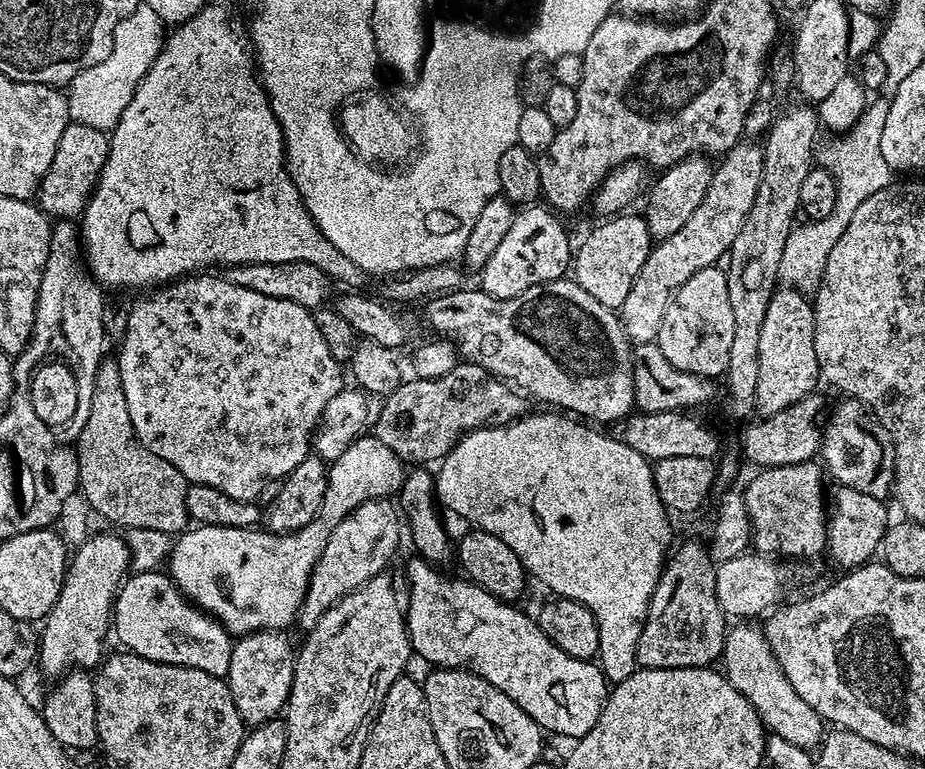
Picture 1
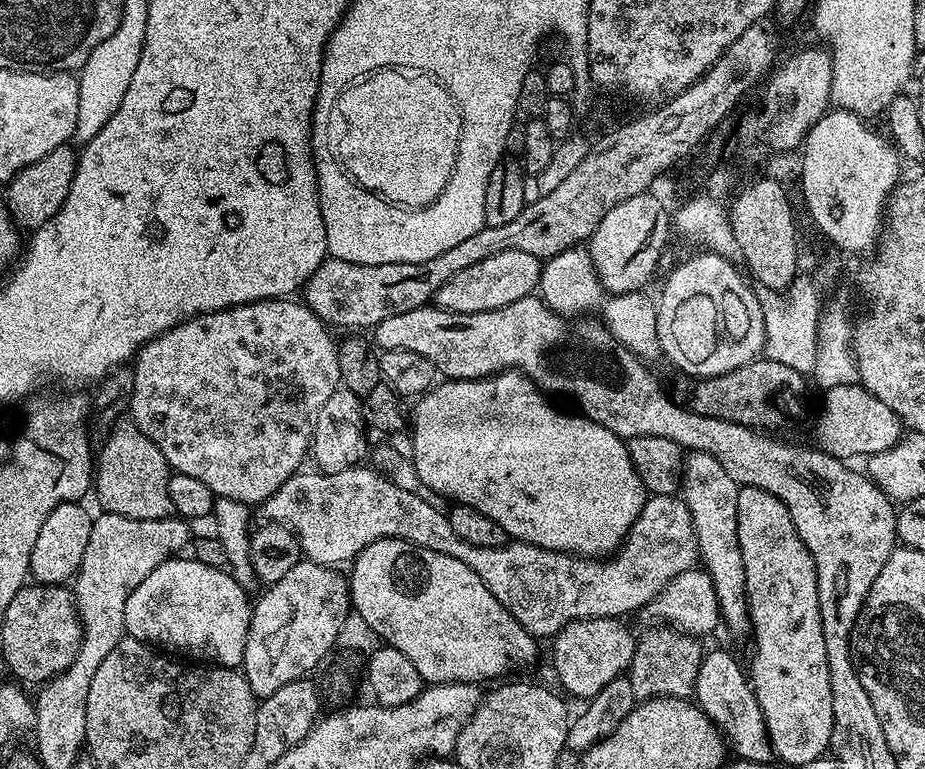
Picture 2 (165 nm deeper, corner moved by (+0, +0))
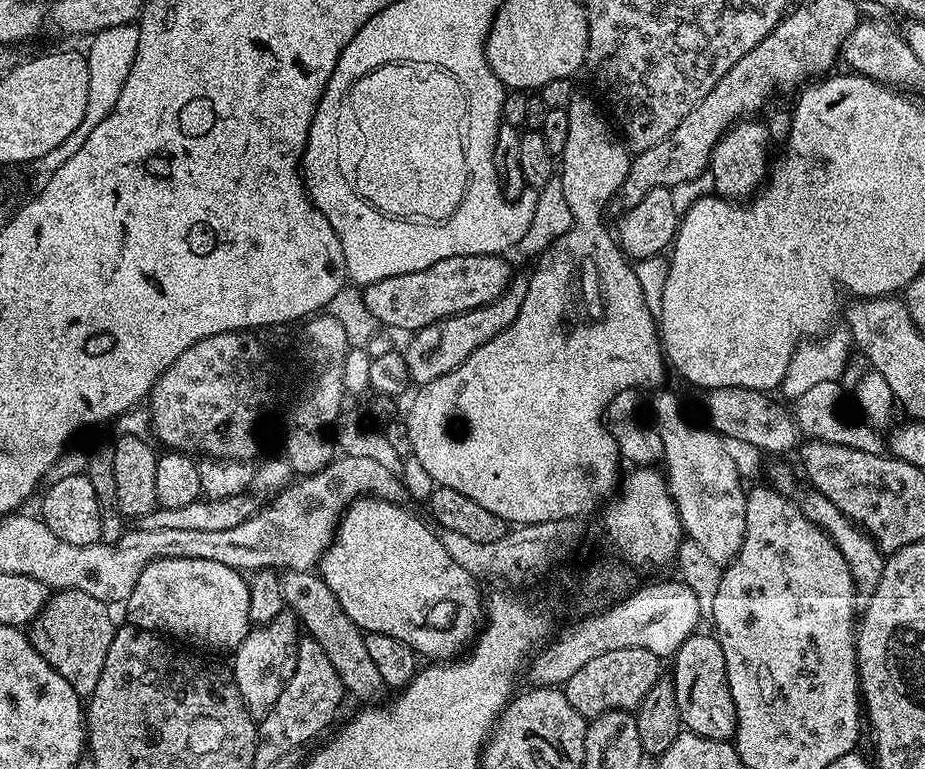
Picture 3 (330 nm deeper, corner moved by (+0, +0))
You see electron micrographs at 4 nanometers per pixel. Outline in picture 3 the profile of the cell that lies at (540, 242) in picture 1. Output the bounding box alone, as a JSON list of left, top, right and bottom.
[363,254,514,334]

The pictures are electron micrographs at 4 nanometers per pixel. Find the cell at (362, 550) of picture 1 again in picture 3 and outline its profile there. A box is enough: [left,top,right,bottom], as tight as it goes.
[230,610,302,722]

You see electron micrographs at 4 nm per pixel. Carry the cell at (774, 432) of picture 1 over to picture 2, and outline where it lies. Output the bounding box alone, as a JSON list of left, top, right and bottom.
[815,384,902,462]

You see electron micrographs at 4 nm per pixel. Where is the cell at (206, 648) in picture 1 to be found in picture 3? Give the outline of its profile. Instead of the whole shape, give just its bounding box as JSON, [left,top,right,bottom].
[126,558,250,653]

